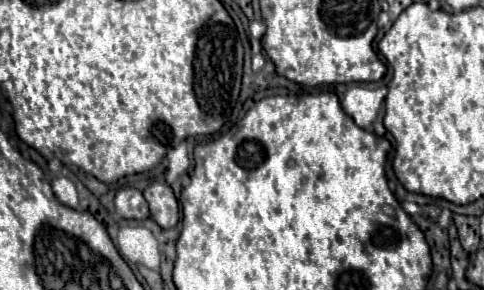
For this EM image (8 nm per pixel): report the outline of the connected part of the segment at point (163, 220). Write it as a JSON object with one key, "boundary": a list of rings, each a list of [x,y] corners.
{"boundary":[[[152,183],[150,187],[144,189],[144,197],[150,205],[150,215],[152,219],[162,227],[170,229],[178,223],[180,219],[180,207],[174,197],[174,191],[166,183]]]}

